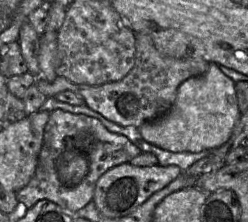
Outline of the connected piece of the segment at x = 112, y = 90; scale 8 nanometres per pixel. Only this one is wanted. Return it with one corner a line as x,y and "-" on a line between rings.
136,34
135,50
135,63
132,70
117,82
91,86
76,84
65,77
58,76
53,81
39,79
36,86
47,97
54,97
63,91
73,92
84,99
87,107
100,113
106,119
121,126
139,128
170,110
176,99
178,88
183,82
204,74
210,68
210,63
201,58
176,59
162,55
155,48
148,34

